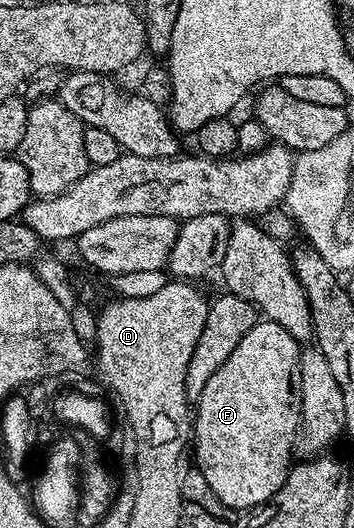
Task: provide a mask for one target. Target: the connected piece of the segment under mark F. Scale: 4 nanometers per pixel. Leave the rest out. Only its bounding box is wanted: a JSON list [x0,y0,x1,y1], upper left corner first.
[192,318,302,510]

